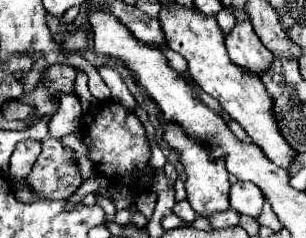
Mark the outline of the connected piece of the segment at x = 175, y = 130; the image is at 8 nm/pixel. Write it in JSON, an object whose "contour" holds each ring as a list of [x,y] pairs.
{"contour":[[[161,118],[161,122],[163,122],[163,140],[165,140],[171,148],[175,148],[175,150],[181,154],[181,164],[185,166],[185,174],[187,174],[187,180],[185,180],[187,200],[189,200],[191,208],[197,212],[197,216],[201,216],[201,218],[211,218],[211,216],[217,214],[217,212],[229,210],[229,172],[225,170],[225,164],[223,164],[223,162],[213,162],[213,160],[209,158],[209,150],[205,150],[205,146],[193,142],[187,134],[183,134],[183,130],[181,130],[177,124],[165,122],[163,118]]]}

